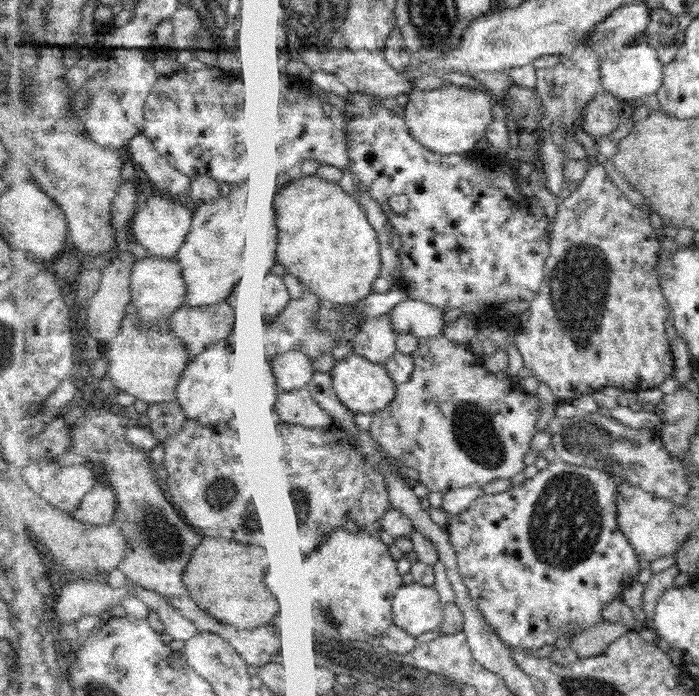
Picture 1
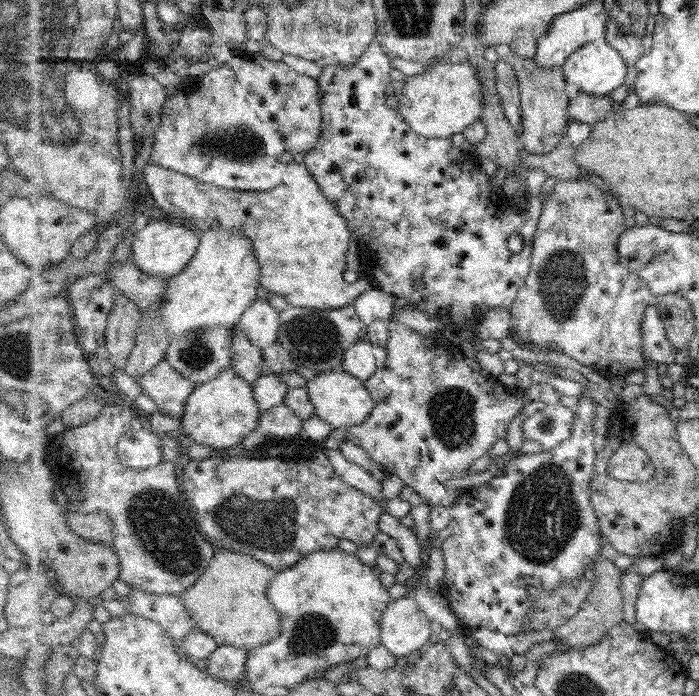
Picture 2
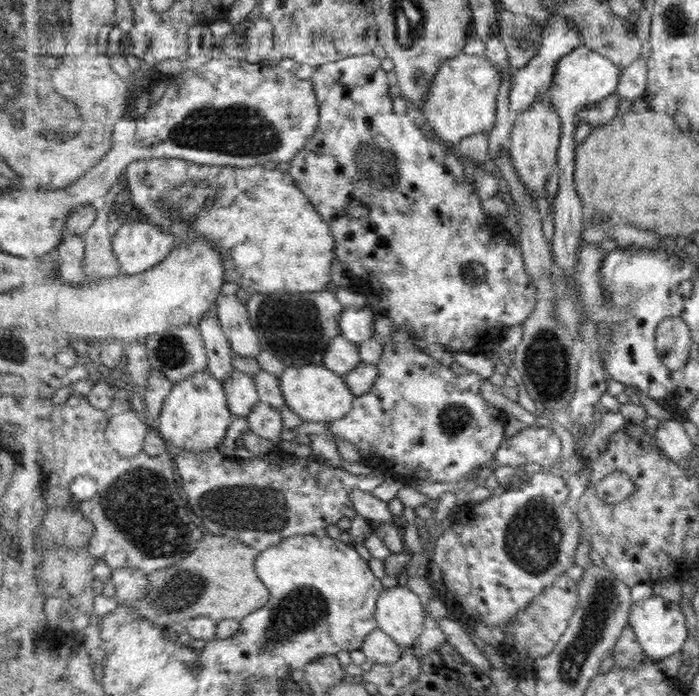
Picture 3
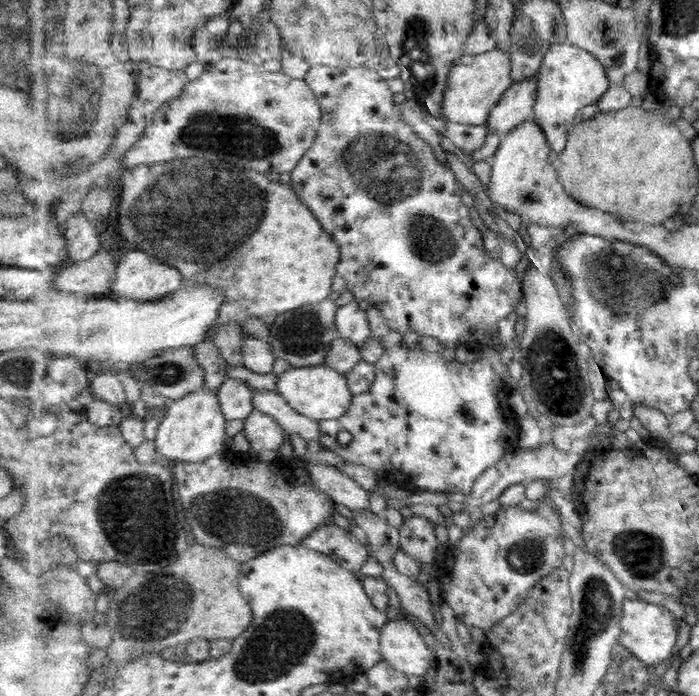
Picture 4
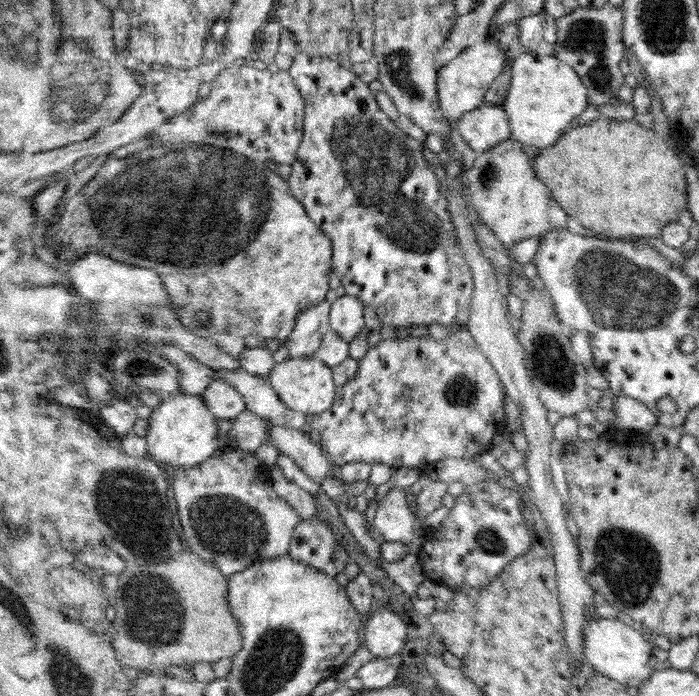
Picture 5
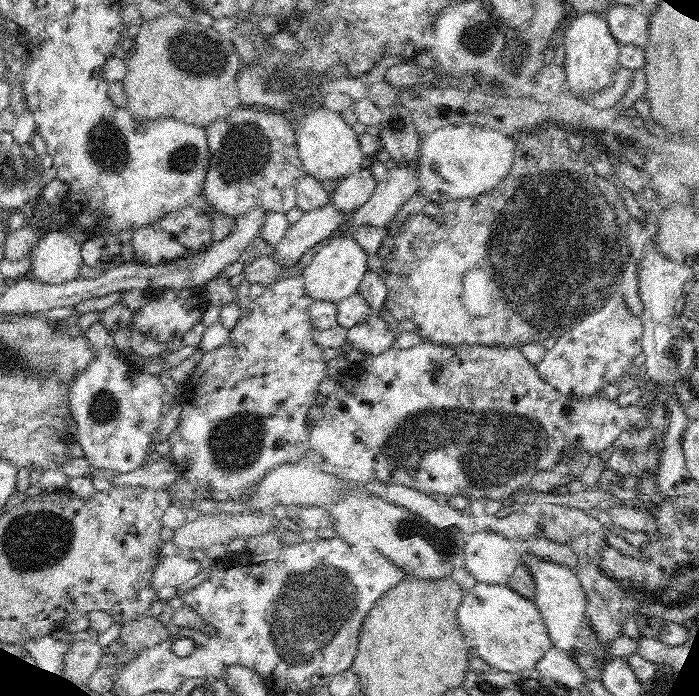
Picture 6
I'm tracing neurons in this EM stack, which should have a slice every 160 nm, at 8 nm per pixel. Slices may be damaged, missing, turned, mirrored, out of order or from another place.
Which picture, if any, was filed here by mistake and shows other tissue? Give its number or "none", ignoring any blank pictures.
none

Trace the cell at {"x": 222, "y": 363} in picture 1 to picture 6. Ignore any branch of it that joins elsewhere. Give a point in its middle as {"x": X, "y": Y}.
{"x": 326, "y": 146}

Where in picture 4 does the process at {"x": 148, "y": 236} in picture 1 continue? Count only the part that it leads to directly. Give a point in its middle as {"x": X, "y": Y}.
{"x": 143, "y": 277}

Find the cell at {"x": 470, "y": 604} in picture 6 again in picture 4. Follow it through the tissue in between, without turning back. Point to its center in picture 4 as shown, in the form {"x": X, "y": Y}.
{"x": 570, "y": 79}

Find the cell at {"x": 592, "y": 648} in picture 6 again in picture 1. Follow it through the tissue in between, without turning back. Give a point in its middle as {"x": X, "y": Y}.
{"x": 452, "y": 120}

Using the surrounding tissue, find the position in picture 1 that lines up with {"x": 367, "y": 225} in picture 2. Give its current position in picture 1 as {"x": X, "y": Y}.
{"x": 383, "y": 236}

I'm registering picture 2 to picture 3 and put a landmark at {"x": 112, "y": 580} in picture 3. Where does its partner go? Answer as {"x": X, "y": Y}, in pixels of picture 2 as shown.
{"x": 118, "y": 587}

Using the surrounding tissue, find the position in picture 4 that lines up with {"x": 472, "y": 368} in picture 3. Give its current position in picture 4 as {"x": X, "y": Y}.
{"x": 477, "y": 367}

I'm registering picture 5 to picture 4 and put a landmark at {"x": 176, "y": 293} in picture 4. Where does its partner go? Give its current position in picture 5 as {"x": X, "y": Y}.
{"x": 164, "y": 284}

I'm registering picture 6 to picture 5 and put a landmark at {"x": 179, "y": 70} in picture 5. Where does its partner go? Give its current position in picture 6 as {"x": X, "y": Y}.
{"x": 673, "y": 300}

